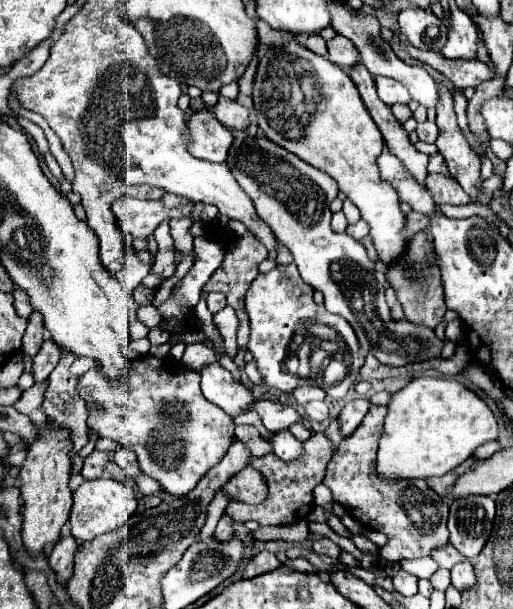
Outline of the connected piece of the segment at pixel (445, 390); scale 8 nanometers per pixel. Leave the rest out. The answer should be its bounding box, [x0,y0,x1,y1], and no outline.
[377,377,497,483]

